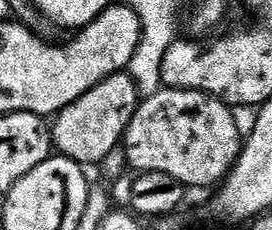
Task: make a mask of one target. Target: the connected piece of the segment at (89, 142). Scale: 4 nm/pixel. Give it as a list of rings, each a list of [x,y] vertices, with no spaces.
[[[108,72],[107,78],[85,91],[81,99],[69,103],[69,107],[54,114],[53,124],[50,126],[54,152],[84,167],[101,164],[114,149],[116,152],[120,148],[123,134],[133,115],[139,110],[140,100],[139,88],[135,86],[130,72]]]

